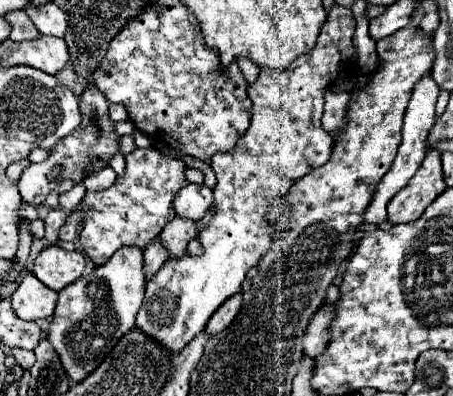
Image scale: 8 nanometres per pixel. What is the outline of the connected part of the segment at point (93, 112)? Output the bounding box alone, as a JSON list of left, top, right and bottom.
[18,79,120,207]

